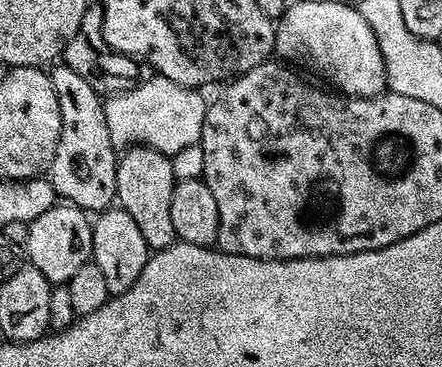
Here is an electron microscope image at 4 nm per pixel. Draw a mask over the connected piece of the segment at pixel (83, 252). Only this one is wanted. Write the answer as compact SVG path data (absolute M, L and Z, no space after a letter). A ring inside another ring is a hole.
M54 204L29 223L24 244L28 265L39 268L50 284L68 284L71 276L91 261L93 256L93 224L90 215L72 204Z

